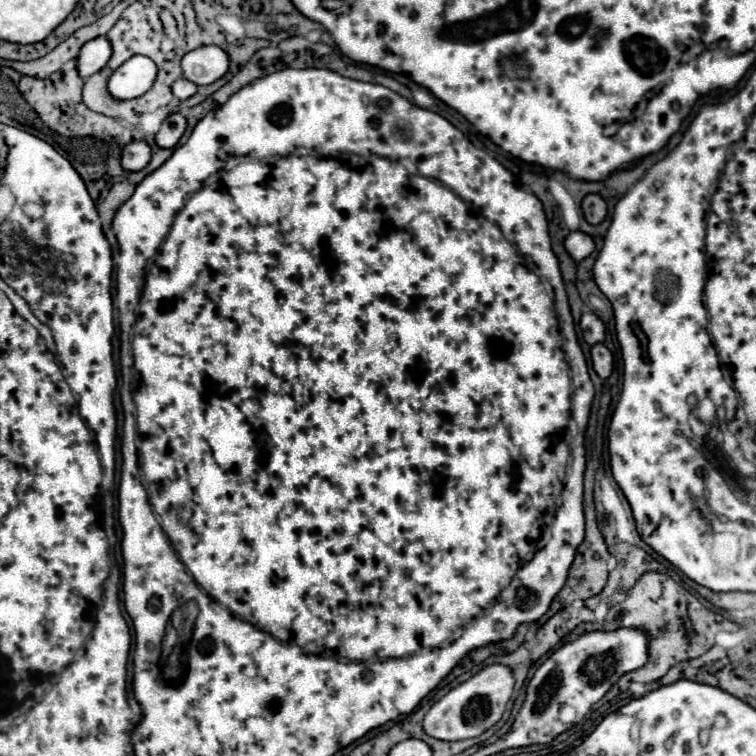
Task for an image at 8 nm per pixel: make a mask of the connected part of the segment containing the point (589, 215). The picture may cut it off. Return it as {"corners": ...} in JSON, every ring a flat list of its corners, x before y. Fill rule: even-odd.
{"corners":[[587,194,581,202,581,210,589,224,599,224,607,216,607,204,599,194]]}

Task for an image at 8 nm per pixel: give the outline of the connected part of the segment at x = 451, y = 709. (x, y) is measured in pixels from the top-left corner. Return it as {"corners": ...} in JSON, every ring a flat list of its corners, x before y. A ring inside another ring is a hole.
{"corners":[[489,664,481,672,477,672,473,678,459,684,457,688,447,692,441,700,437,700,423,720,423,730,429,736,439,740,475,738,501,720,505,706,511,700,513,686,515,686,515,678,509,666]]}

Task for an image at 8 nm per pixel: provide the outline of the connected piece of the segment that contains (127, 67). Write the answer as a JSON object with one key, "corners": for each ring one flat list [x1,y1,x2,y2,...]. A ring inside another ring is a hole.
{"corners":[[133,56,123,62,109,78,109,94,119,100,143,96,157,78,157,66,147,56]]}

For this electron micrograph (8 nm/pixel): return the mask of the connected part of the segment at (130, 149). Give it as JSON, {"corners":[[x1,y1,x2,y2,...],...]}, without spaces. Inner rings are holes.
{"corners":[[133,140,123,148,123,168,129,172,137,172,145,168,151,160,151,146,145,140]]}

